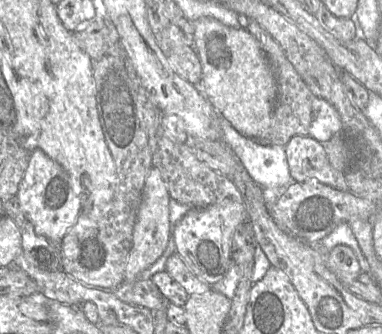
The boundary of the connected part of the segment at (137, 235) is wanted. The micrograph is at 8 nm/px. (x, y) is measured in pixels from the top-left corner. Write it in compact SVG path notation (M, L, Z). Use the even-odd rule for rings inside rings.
M152 167L143 187L123 282L136 280L140 273L150 267L165 251L171 231L170 200L167 185L163 181L160 171Z

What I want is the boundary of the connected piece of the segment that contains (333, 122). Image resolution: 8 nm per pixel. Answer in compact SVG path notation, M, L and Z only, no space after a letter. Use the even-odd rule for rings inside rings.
M315 98L312 103L312 120L308 135L325 145L342 131L343 123L335 107L324 99Z

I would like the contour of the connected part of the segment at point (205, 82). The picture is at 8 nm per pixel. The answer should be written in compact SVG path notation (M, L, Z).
M211 17L194 22L194 48L199 56L202 75L195 85L208 103L243 137L256 139L270 125L277 96L277 84L269 62L255 38L243 27L230 27Z

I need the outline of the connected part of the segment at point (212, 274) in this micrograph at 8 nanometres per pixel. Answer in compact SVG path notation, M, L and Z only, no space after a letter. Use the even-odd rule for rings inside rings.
M221 202L193 208L175 227L176 253L196 277L213 286L225 276L231 265L233 234L246 219L249 217L243 202Z

